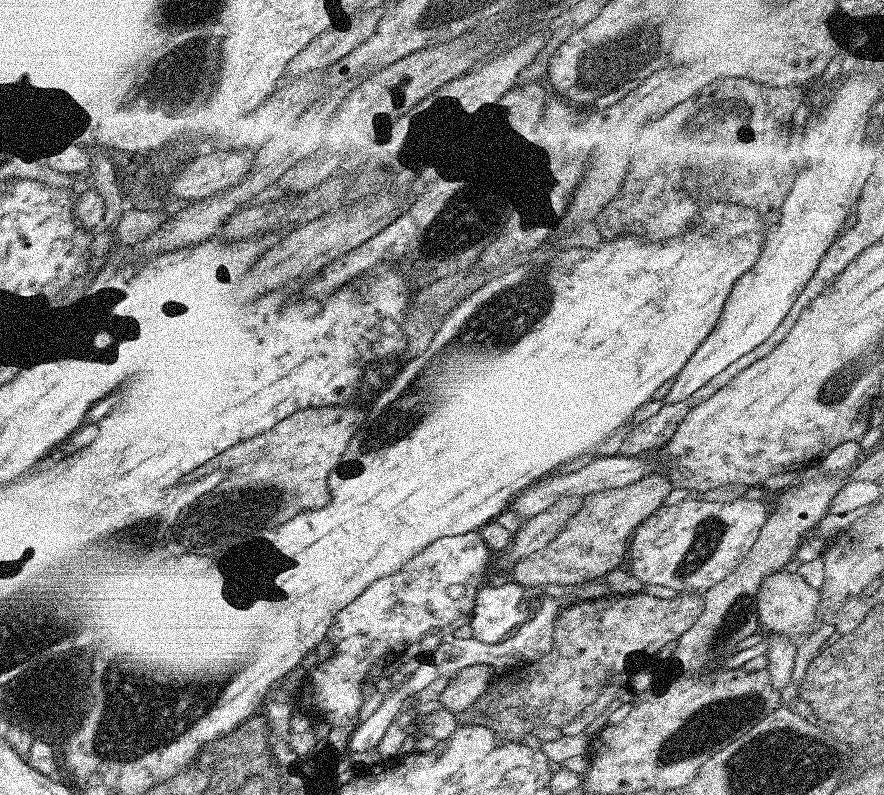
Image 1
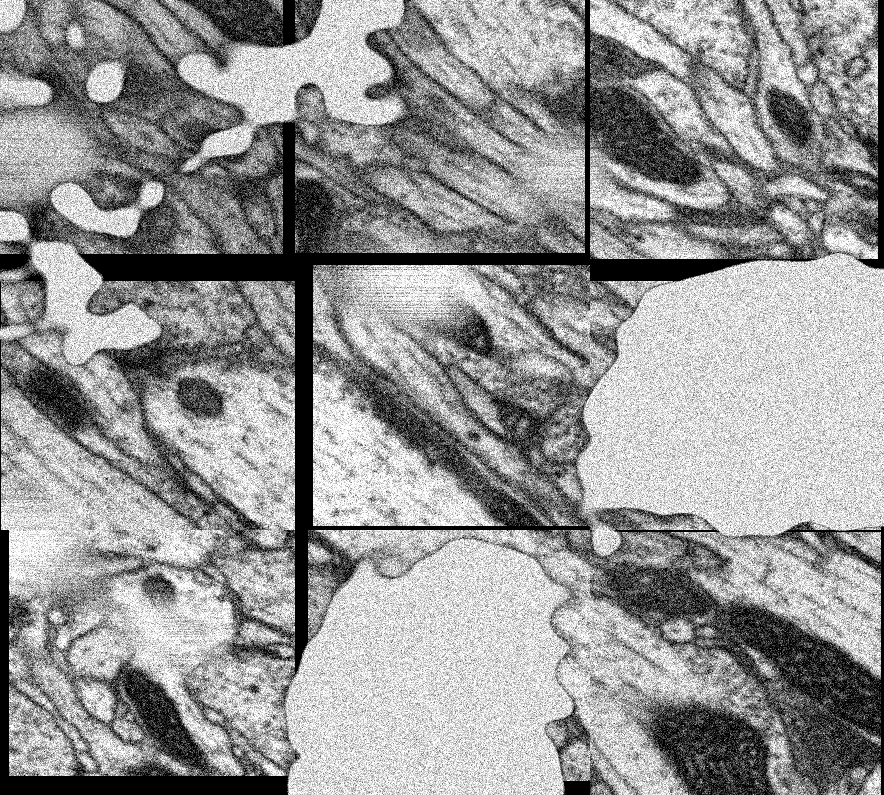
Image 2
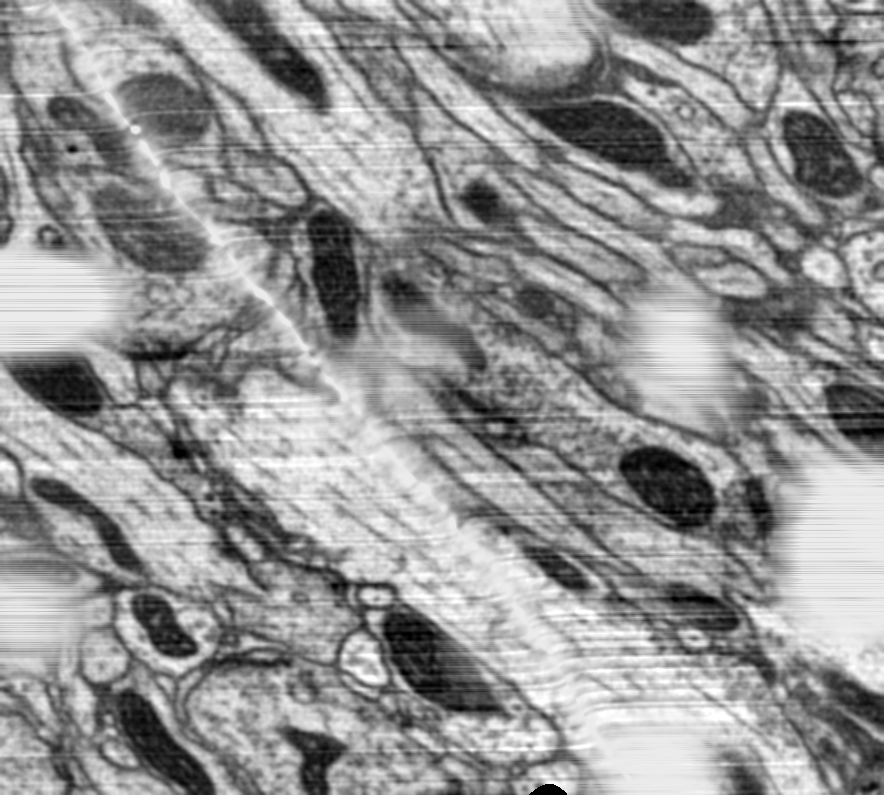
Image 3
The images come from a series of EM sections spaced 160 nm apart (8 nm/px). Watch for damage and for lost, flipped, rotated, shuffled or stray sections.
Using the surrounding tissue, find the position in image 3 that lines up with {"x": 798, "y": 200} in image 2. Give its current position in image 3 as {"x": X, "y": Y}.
{"x": 811, "y": 215}

